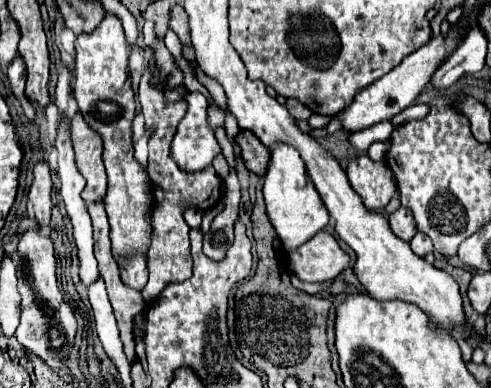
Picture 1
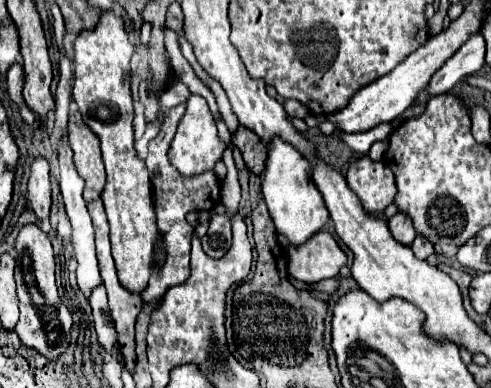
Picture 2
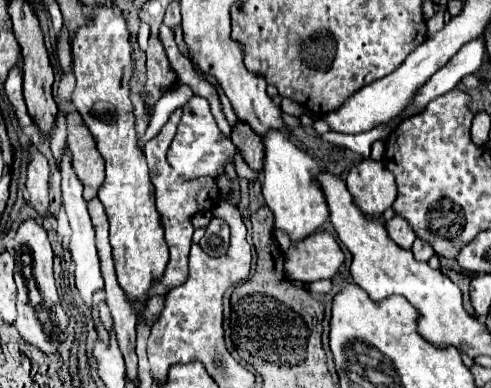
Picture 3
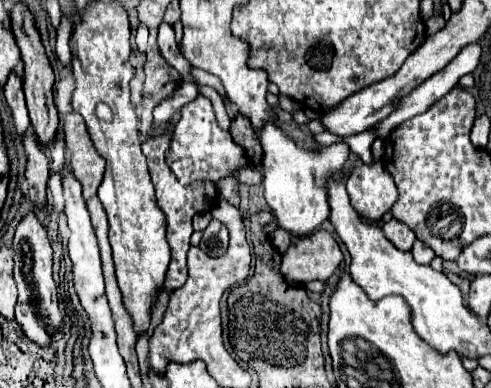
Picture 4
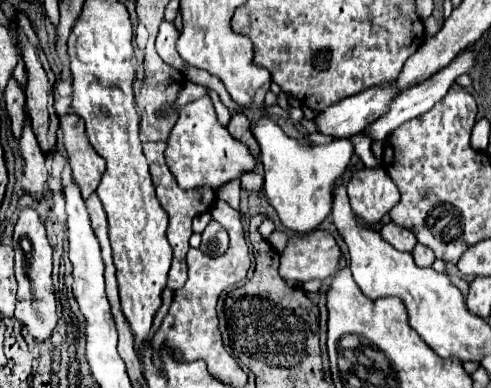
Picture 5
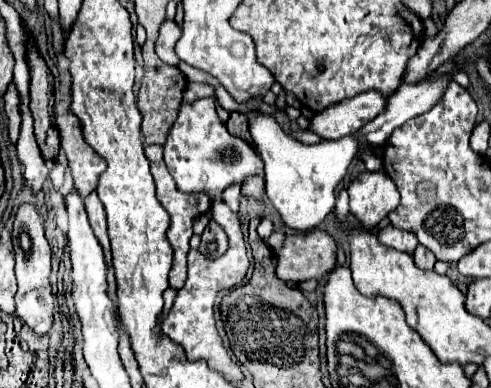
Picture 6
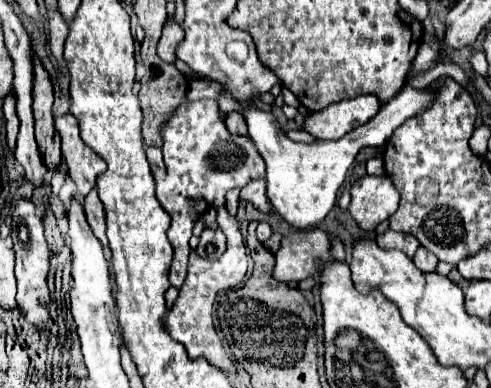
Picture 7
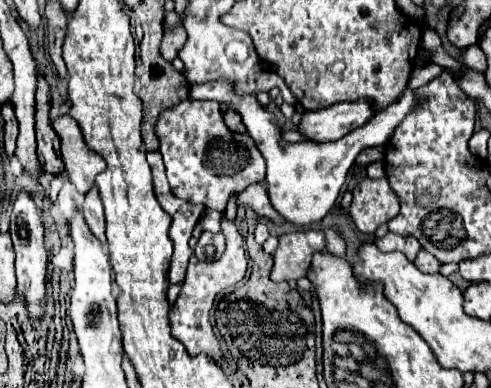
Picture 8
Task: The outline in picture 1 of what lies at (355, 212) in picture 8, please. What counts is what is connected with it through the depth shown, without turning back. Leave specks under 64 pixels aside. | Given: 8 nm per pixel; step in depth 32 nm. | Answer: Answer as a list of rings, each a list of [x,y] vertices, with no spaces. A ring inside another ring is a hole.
[[[368,156],[350,160],[346,174],[352,188],[362,196],[368,210],[384,208],[396,192],[396,180],[388,164],[374,162]]]

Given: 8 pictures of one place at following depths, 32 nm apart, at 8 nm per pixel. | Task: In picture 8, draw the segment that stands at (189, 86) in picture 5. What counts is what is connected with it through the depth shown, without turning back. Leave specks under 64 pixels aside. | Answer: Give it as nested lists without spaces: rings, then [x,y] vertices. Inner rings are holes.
[[[214,80],[214,82],[204,82],[204,84],[194,84],[190,86],[190,98],[192,100],[216,100],[216,102],[228,102],[234,106],[234,110],[242,116],[248,134],[256,142],[260,154],[266,160],[268,172],[266,172],[266,182],[268,182],[268,196],[276,212],[296,224],[296,226],[308,226],[318,220],[322,220],[332,206],[336,204],[338,192],[346,180],[346,172],[354,164],[354,158],[364,146],[384,146],[396,126],[412,112],[418,104],[420,98],[414,94],[414,90],[406,88],[404,96],[400,100],[394,100],[390,108],[380,110],[374,114],[364,126],[352,130],[348,136],[336,140],[336,142],[286,142],[280,136],[280,128],[270,110],[264,110],[254,96],[238,96],[232,90],[232,84],[228,80]]]

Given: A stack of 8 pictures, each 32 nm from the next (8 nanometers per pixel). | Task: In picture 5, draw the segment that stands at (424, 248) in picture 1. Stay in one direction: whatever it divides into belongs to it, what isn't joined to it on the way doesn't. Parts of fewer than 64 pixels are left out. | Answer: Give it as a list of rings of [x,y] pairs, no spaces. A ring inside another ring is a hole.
[[[416,244],[414,246],[414,250],[412,250],[412,256],[414,256],[414,262],[418,264],[418,266],[432,266],[432,262],[436,260],[436,256],[434,256],[434,252],[430,250],[430,248],[424,248],[424,244]]]

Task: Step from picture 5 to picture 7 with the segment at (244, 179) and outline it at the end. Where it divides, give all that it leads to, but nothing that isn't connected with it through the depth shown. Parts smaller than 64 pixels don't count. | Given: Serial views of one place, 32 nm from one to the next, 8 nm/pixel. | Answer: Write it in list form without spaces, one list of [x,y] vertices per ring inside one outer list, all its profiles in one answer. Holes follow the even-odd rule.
[[[262,178],[250,180],[250,182],[240,190],[240,198],[252,202],[252,204],[254,204],[258,210],[262,210],[262,212],[268,212],[268,210],[270,210],[268,198],[266,198],[266,184],[264,184]]]

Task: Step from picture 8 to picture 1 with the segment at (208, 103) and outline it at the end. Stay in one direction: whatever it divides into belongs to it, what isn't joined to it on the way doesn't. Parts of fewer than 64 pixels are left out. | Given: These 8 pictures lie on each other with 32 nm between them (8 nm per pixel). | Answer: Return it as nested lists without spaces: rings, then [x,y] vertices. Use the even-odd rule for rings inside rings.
[[[188,92],[186,102],[188,112],[174,136],[172,158],[186,172],[196,172],[212,164],[214,156],[220,152],[220,144],[214,136],[214,130],[208,126],[208,100],[204,98],[204,94]]]

